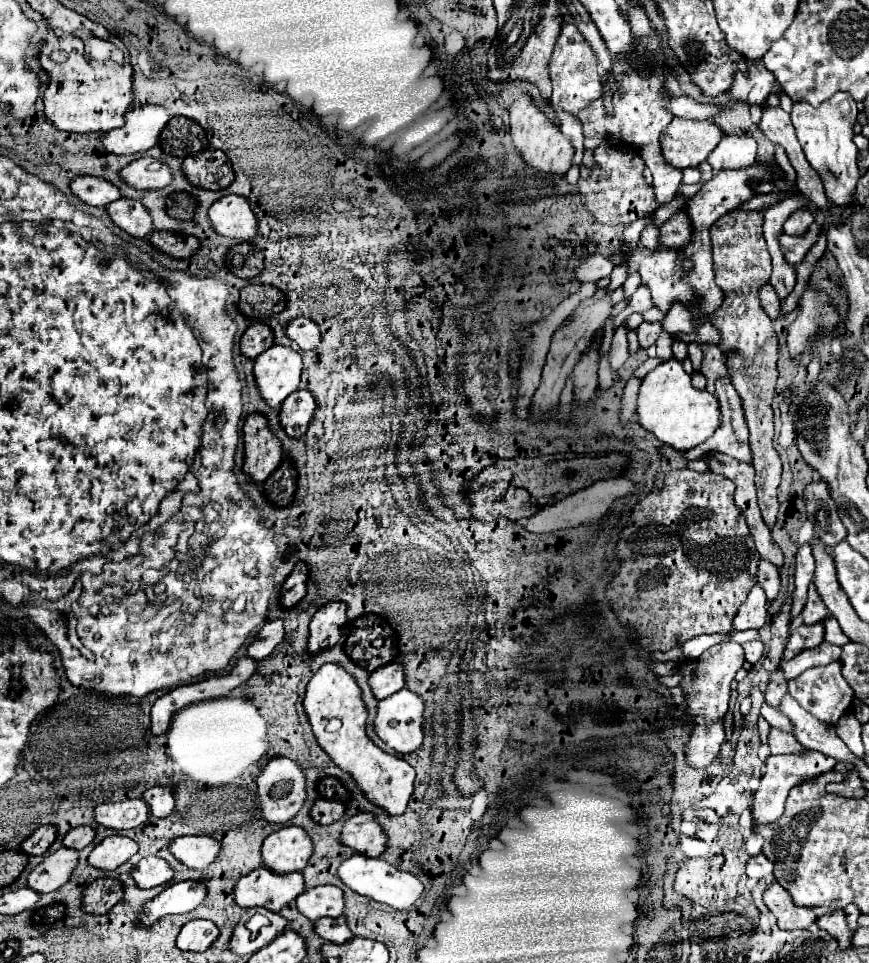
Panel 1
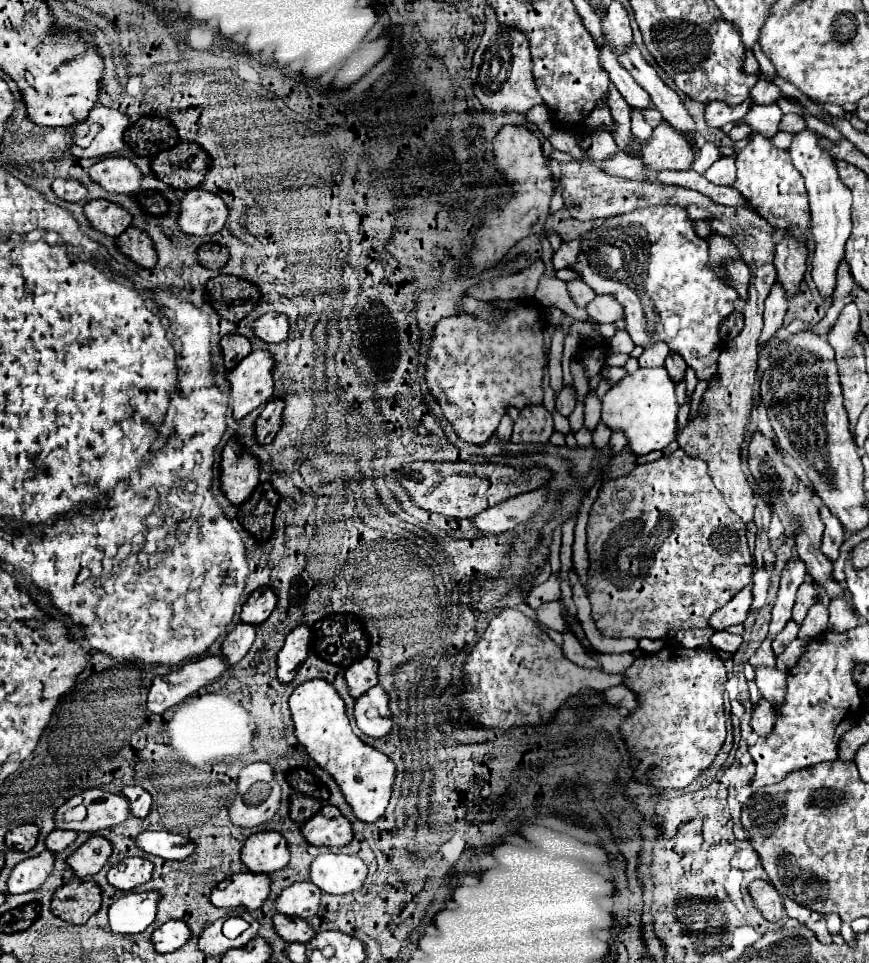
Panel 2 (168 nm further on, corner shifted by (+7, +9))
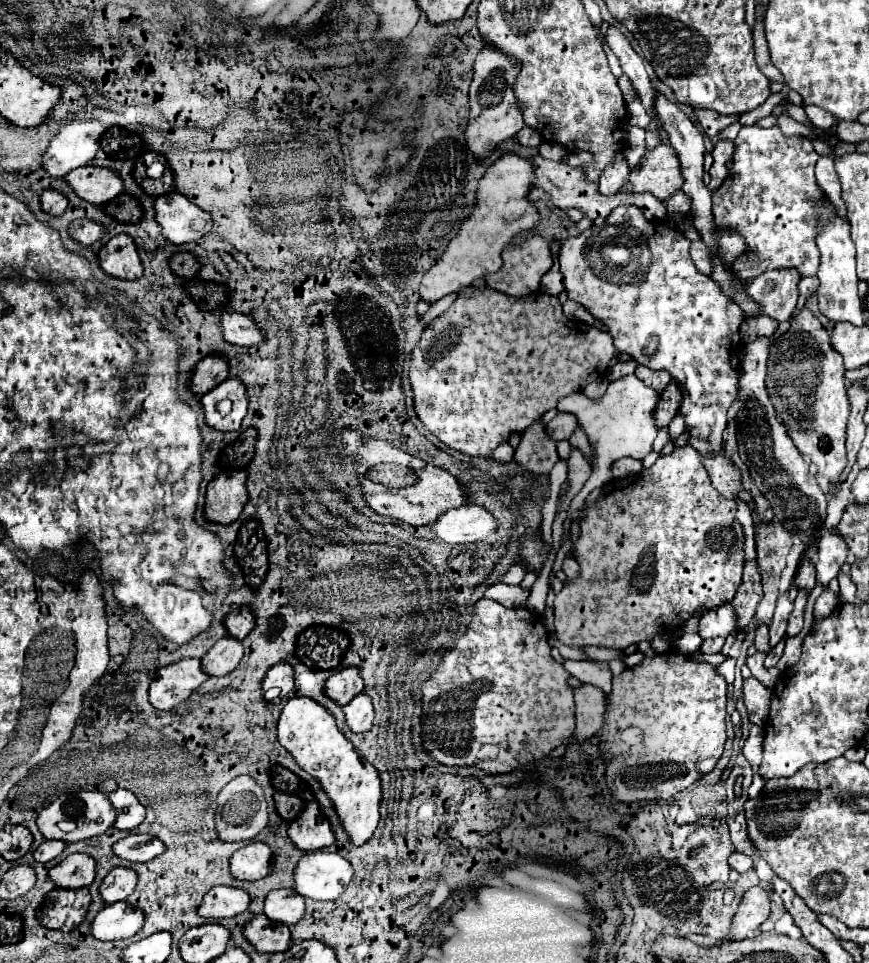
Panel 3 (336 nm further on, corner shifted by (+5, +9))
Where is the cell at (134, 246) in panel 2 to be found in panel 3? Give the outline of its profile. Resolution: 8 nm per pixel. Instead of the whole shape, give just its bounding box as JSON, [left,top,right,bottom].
[100,233,144,279]

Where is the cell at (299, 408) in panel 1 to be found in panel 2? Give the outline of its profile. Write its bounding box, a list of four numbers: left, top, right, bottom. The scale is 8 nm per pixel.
[256,399,284,445]

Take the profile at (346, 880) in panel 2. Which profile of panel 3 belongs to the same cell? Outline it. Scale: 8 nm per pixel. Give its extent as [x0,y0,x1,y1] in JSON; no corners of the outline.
[294,851,354,899]

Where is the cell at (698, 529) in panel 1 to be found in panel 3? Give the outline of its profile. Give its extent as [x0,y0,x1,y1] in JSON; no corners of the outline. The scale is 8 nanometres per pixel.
[554,445,744,651]

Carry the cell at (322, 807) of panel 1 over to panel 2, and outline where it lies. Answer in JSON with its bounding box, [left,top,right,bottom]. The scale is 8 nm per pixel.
[290,795,320,823]

